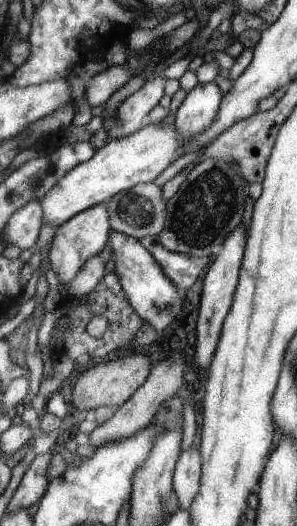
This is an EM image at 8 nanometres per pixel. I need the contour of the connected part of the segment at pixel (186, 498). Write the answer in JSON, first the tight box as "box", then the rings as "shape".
{"box":[172,445,199,510],"shape":[[[190,445],[185,452],[178,454],[172,472],[172,490],[178,500],[178,508],[188,510],[199,486],[198,446]]]}

